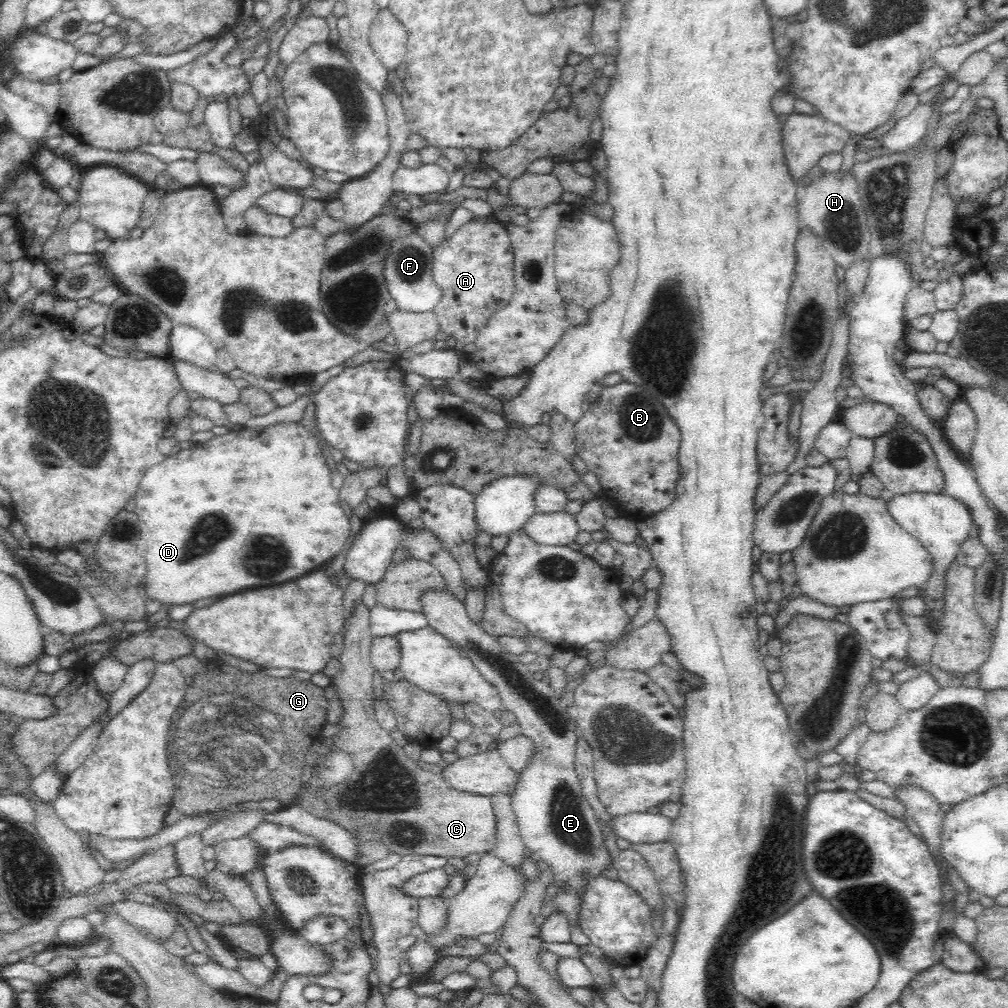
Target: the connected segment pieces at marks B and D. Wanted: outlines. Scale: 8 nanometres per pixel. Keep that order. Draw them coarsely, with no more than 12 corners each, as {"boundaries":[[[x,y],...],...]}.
{"boundaries":[[[637,384],[600,387],[577,457],[635,523],[678,498],[682,433]],[[241,426],[148,468],[146,598],[310,574],[350,538],[320,439]]]}

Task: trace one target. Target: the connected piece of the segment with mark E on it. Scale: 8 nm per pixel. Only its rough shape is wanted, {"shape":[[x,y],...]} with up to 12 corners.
{"shape":[[450,591],[423,613],[467,653],[534,743],[512,813],[572,890],[613,862],[575,771],[577,719]]}

